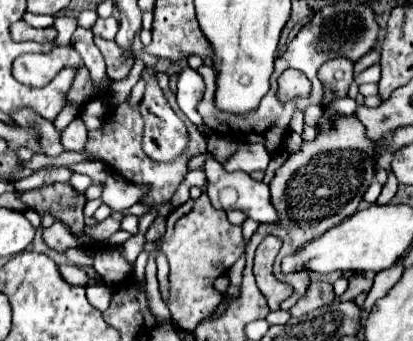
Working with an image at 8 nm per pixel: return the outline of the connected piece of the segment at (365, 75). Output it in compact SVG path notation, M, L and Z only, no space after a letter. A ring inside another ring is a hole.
M378 64L370 66L368 70L364 70L358 78L355 78L355 82L358 86L364 84L364 82L374 82L374 84L378 84L378 82L380 82L380 66L378 66Z

